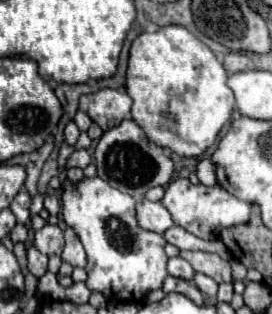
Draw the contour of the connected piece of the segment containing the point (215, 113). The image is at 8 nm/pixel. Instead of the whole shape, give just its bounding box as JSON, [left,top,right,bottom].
[126,25,234,157]

